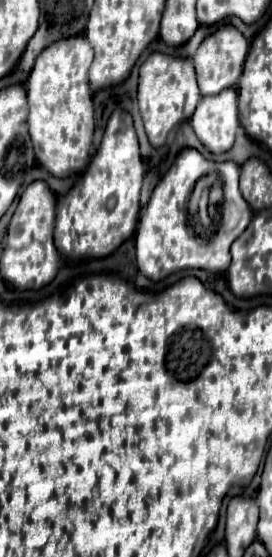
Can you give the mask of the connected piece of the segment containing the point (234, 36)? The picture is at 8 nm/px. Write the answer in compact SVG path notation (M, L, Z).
M221 26L215 34L207 36L201 42L201 46L199 46L199 50L197 50L195 58L193 58L195 74L197 74L197 84L199 84L201 96L219 94L221 90L235 88L237 82L239 82L239 76L243 72L243 62L245 62L247 50L249 50L249 42L233 26Z

